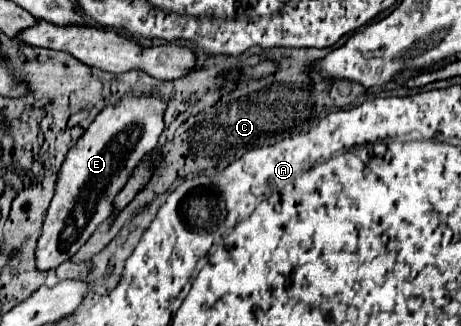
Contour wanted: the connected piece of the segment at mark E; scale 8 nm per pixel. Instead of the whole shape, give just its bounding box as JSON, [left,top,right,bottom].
[35,94,165,270]

